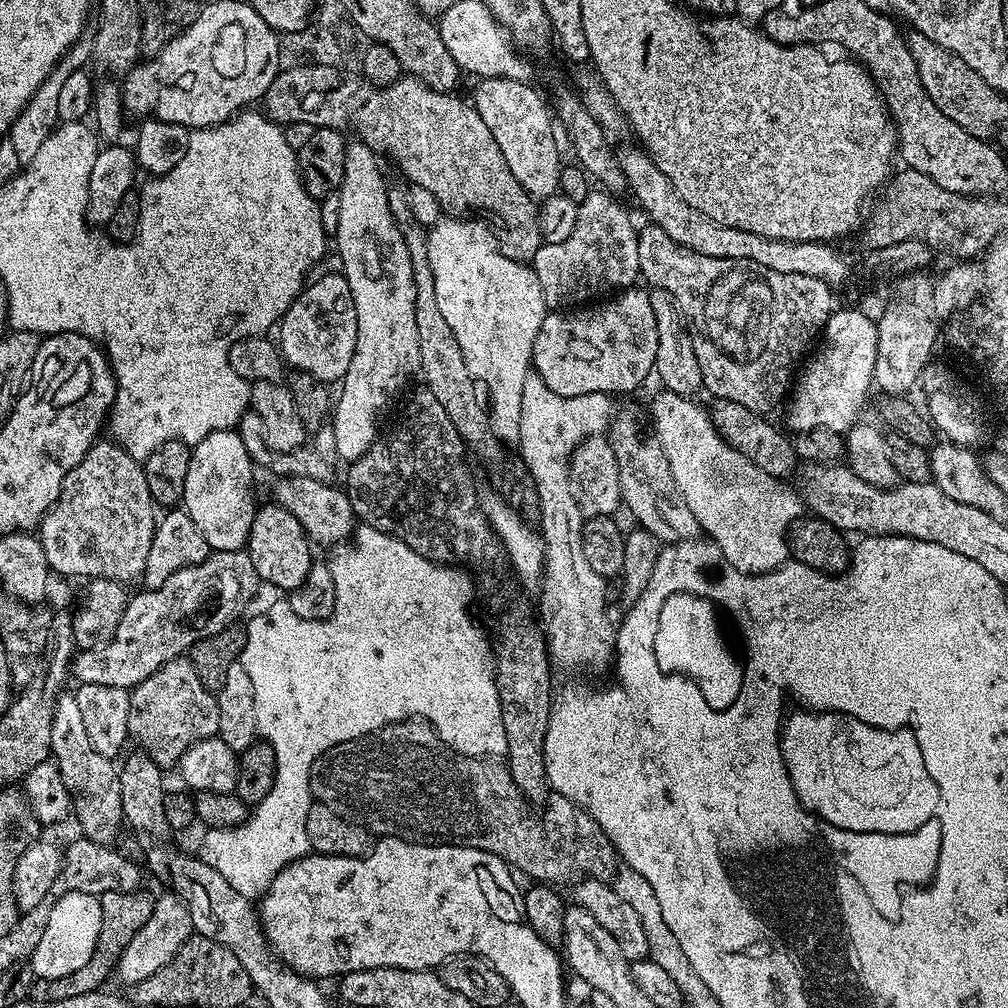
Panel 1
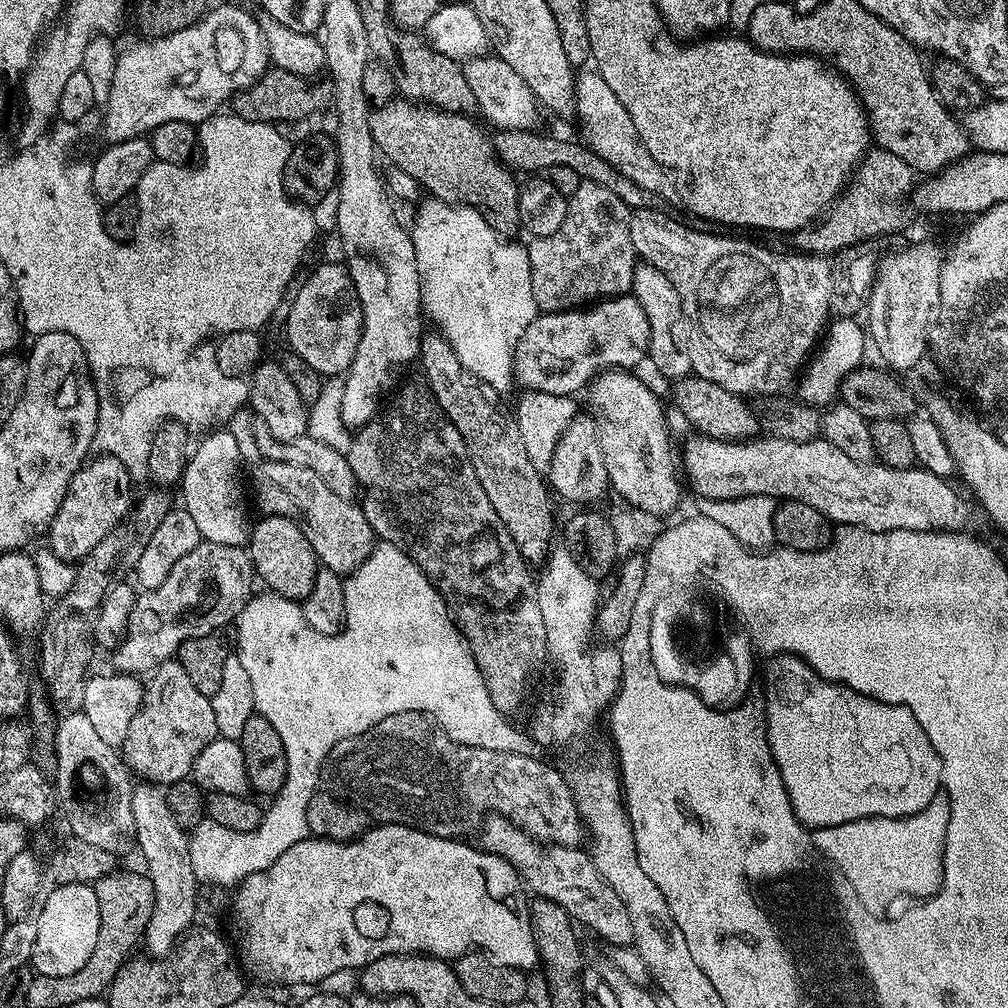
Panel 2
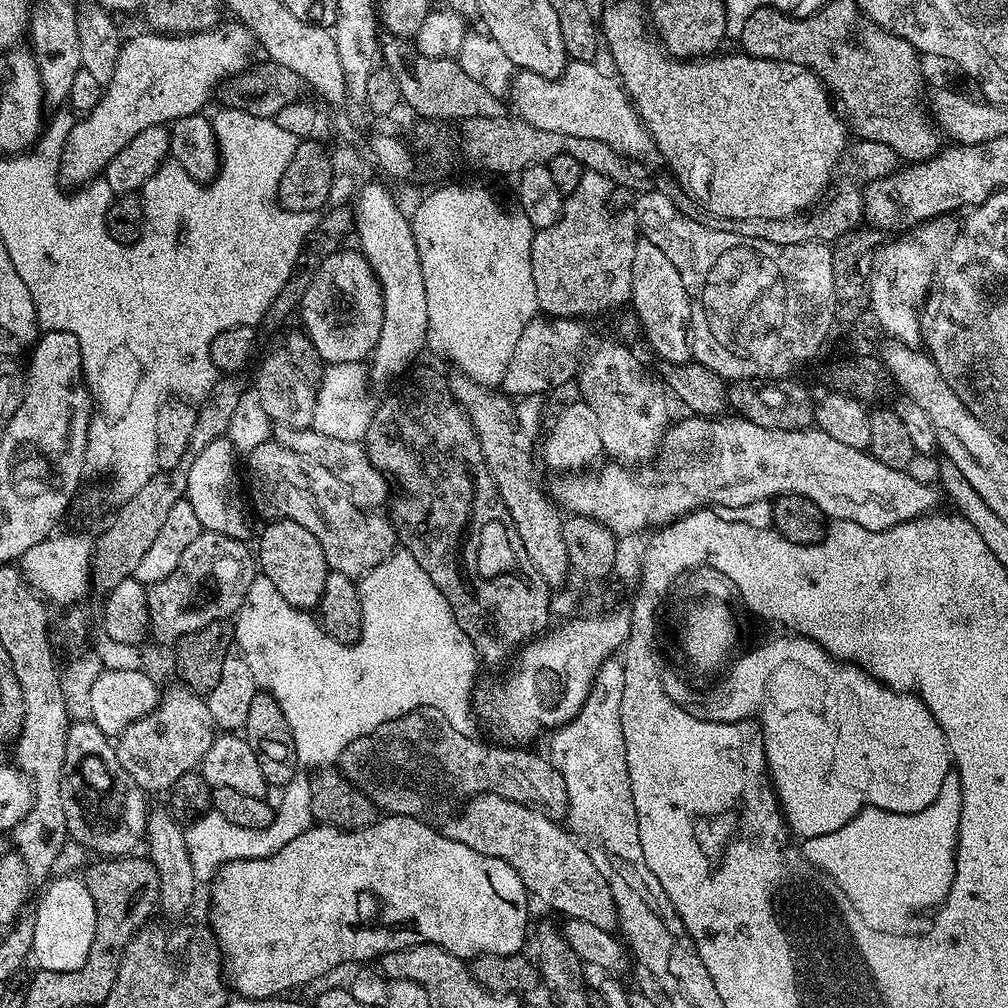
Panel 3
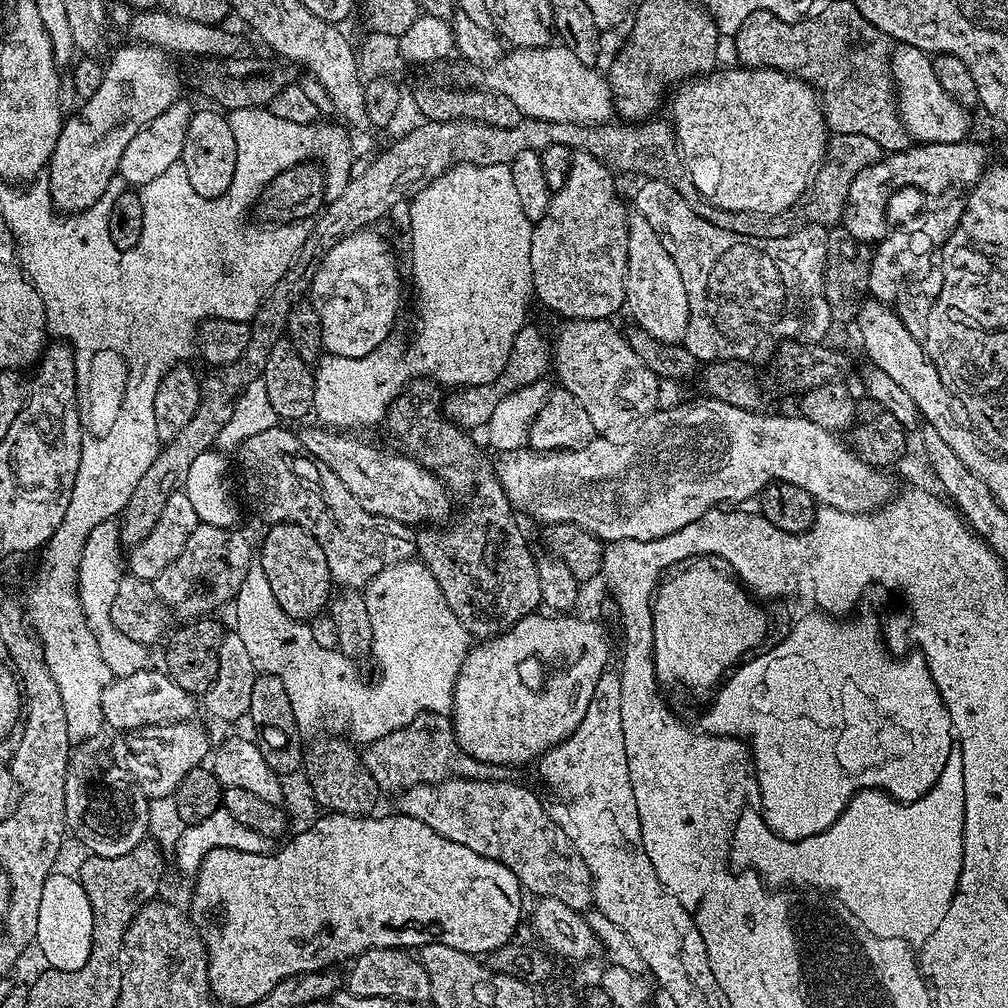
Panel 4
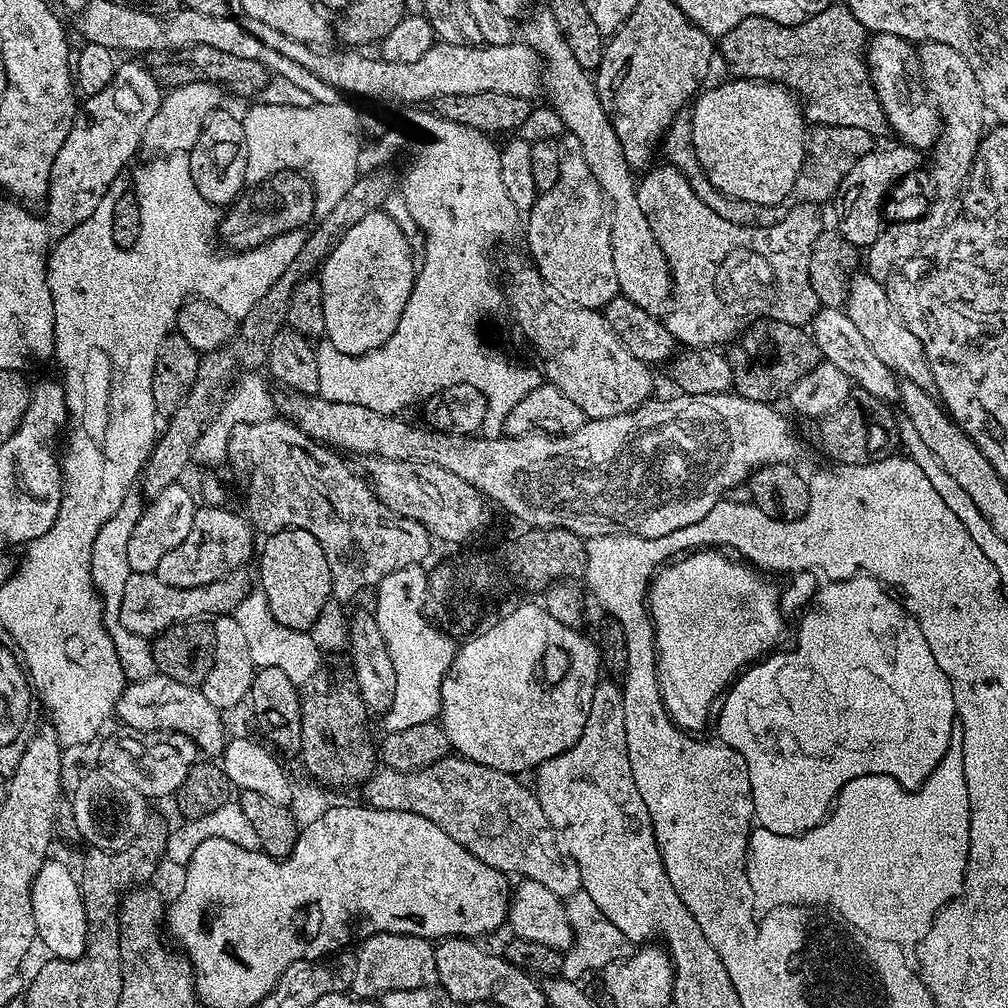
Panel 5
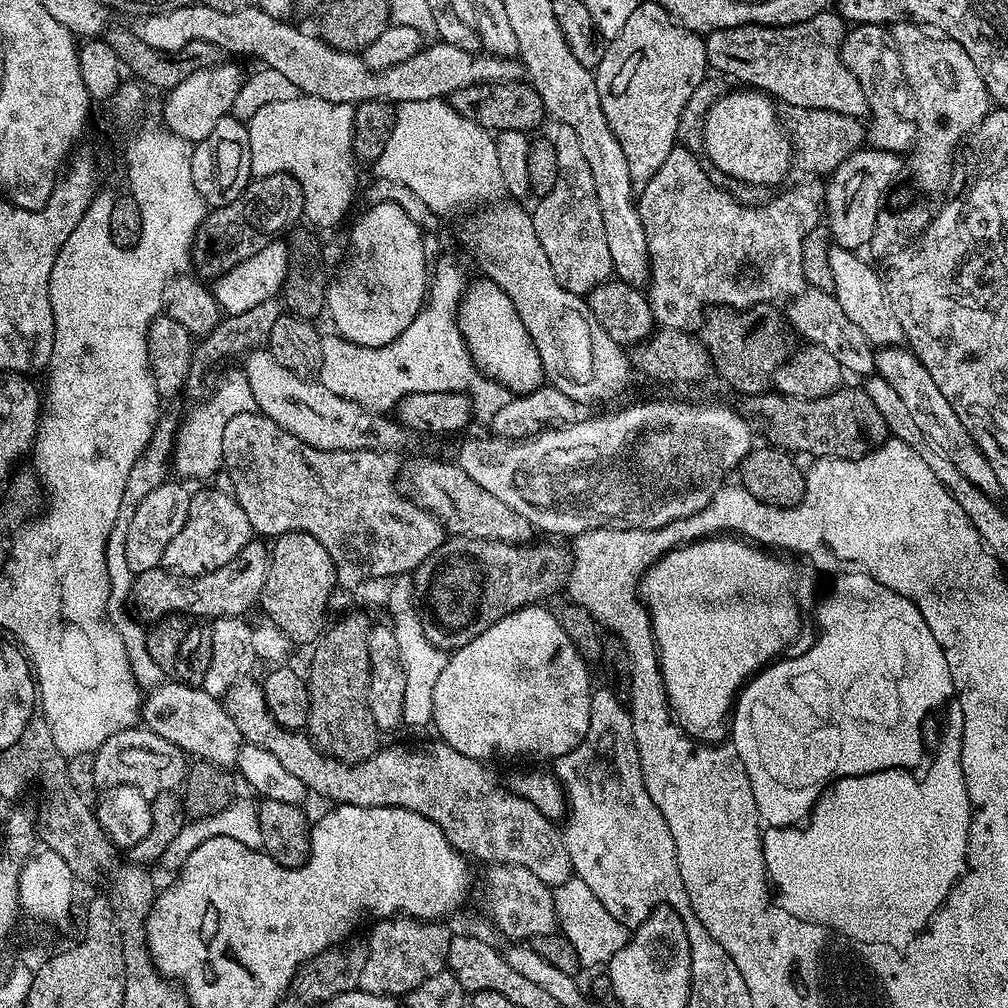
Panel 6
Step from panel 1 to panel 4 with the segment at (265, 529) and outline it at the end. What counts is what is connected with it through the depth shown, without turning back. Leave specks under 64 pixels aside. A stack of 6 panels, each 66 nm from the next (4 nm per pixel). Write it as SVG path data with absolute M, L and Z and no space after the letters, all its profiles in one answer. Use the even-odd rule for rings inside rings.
M274 524L267 529L264 545L258 548L258 562L266 574L266 582L270 582L270 590L274 590L274 598L286 614L295 620L312 622L320 611L327 609L330 597L334 592L334 581L330 574L330 566L326 566L326 554L322 554L322 546L309 534L305 528L297 524Z

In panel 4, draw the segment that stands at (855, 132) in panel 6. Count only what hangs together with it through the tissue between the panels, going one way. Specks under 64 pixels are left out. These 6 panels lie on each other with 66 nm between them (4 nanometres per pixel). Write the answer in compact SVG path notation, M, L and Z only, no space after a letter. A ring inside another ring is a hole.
M866 134L833 135L828 142L824 163L816 169L816 174L812 177L803 201L787 214L768 216L765 220L760 220L760 224L756 224L756 232L760 232L760 238L778 238L789 236L804 225L835 225L843 217L846 209L850 182L859 172L866 170L866 166L878 162L881 155L882 149L878 146L878 142L866 138Z

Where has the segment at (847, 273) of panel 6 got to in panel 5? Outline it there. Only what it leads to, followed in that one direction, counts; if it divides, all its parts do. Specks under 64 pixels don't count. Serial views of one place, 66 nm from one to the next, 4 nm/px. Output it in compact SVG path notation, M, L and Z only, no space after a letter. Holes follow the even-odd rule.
M853 275L848 281L846 311L850 322L858 326L858 331L865 336L868 345L874 349L874 354L878 354L878 358L882 358L882 362L891 372L895 372L897 377L922 389L931 389L932 371L924 353L923 342L908 329L905 317L896 313L887 290L883 288L885 285L870 275L858 275Z

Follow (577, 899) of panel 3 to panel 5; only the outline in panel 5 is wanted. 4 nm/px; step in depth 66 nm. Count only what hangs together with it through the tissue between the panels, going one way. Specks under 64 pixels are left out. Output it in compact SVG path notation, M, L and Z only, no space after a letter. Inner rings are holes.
M455 754L415 770L395 772L392 769L395 767L384 767L373 772L362 785L363 799L371 807L422 814L422 818L430 818L430 822L442 826L458 846L470 850L486 866L516 878L540 882L561 898L572 897L582 888L578 862L564 851L535 791L520 781L523 779Z

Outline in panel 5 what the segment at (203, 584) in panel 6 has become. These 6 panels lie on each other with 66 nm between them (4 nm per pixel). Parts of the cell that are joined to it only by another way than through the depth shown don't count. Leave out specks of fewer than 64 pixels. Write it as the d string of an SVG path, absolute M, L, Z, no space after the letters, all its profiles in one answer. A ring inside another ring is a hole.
M130 572L121 600L120 625L136 635L155 638L166 629L174 627L175 624L184 624L187 620L235 613L249 590L250 584L240 574L233 574L197 588L175 588L173 584L162 582L153 573Z

